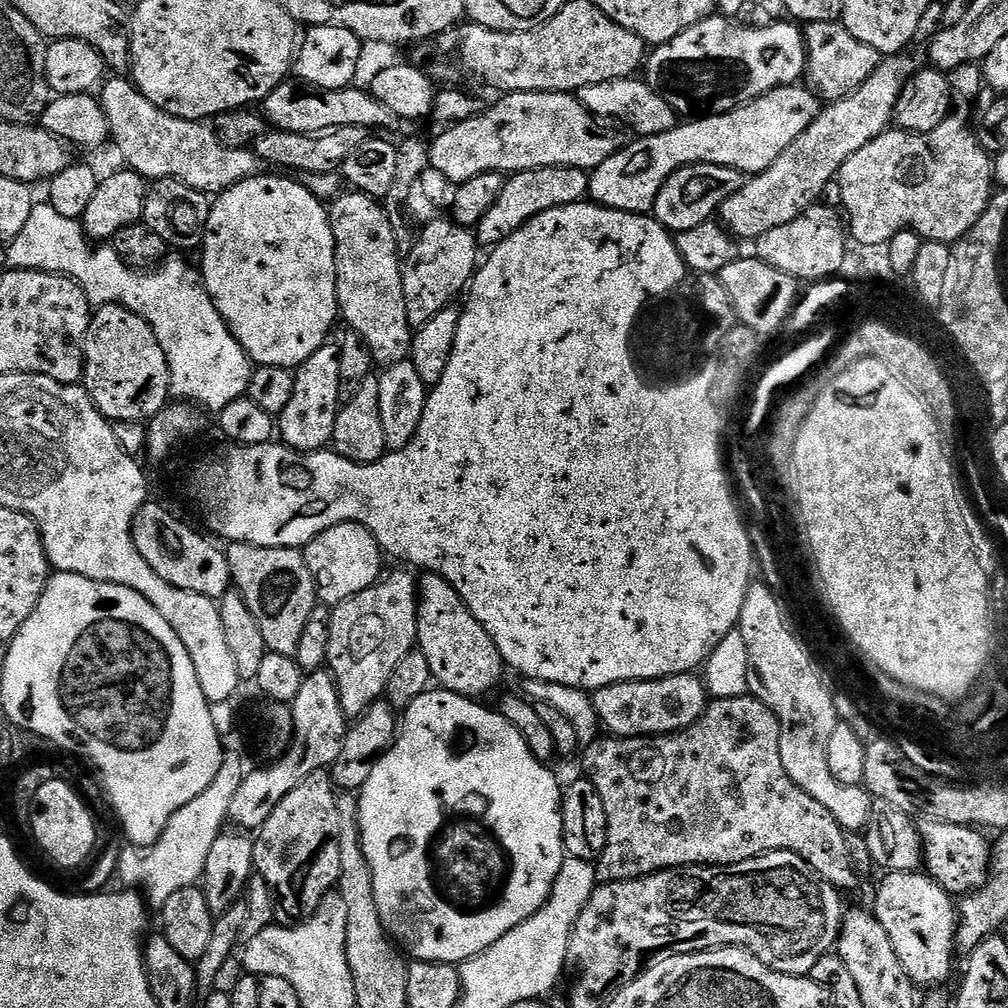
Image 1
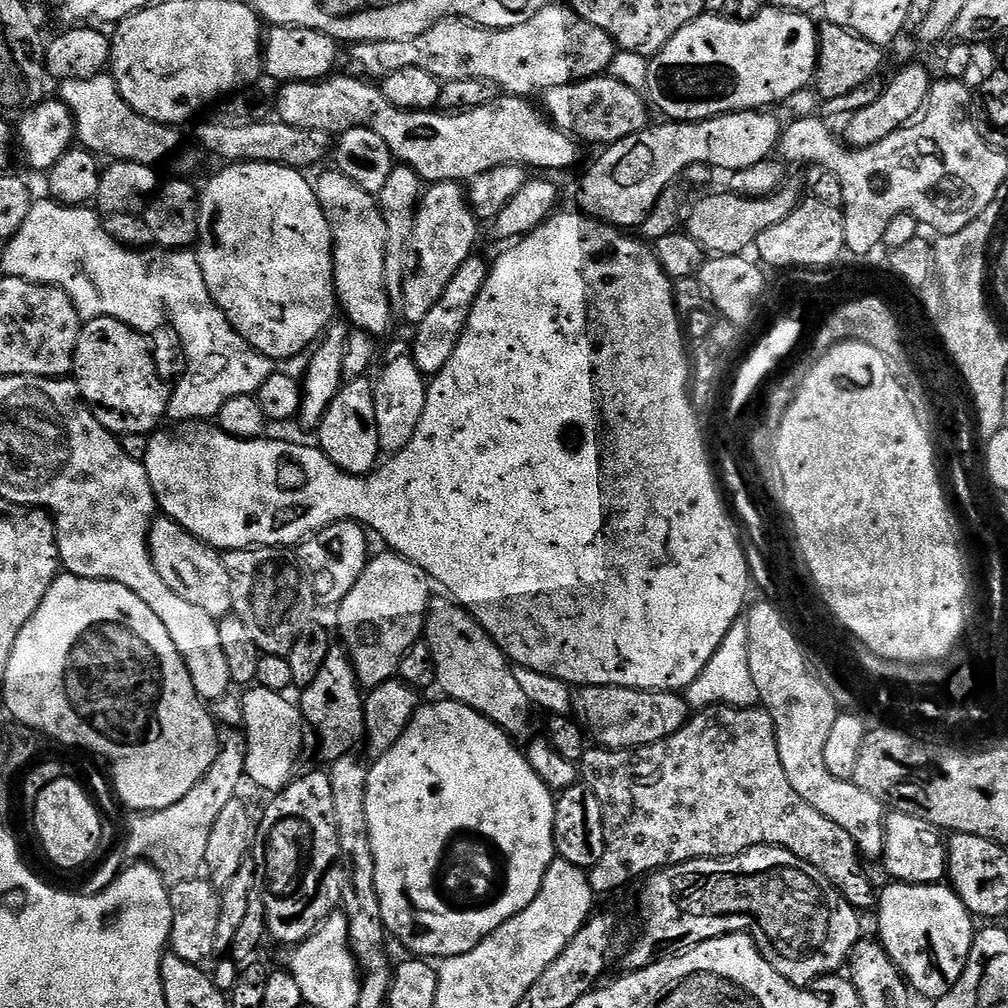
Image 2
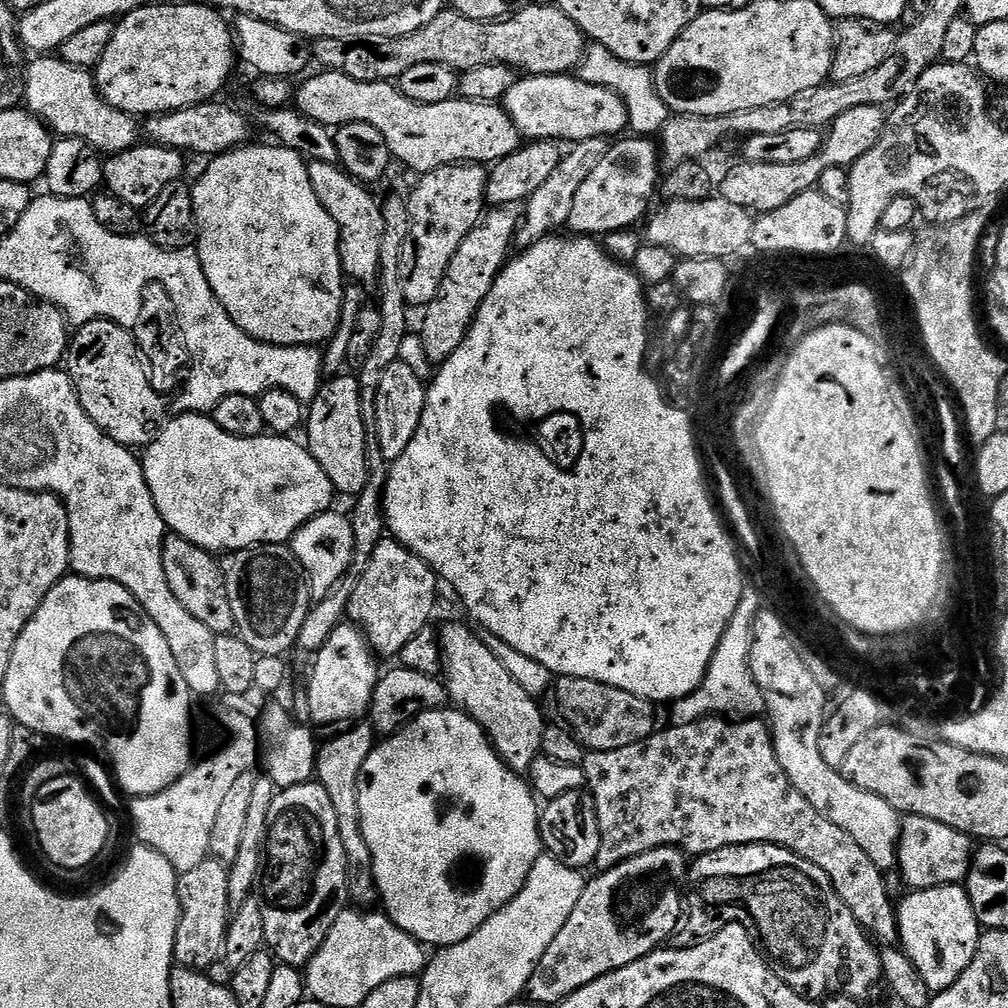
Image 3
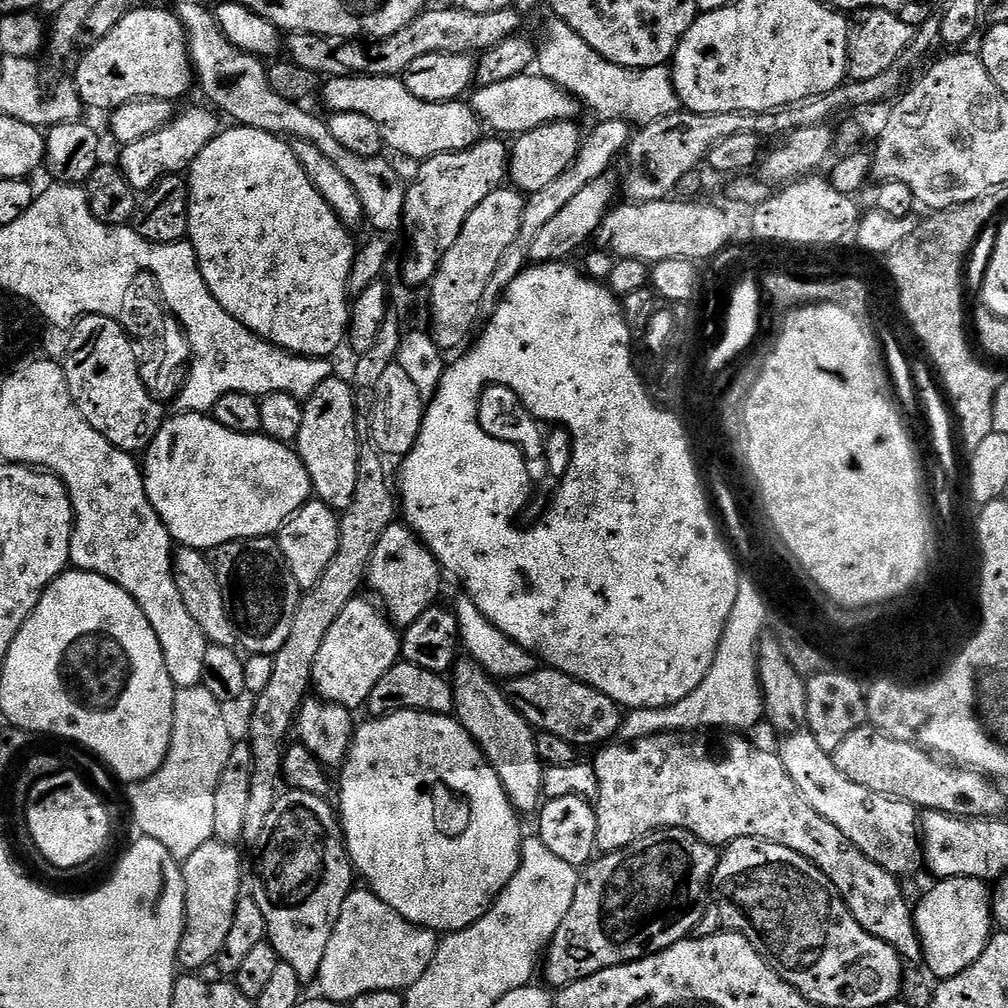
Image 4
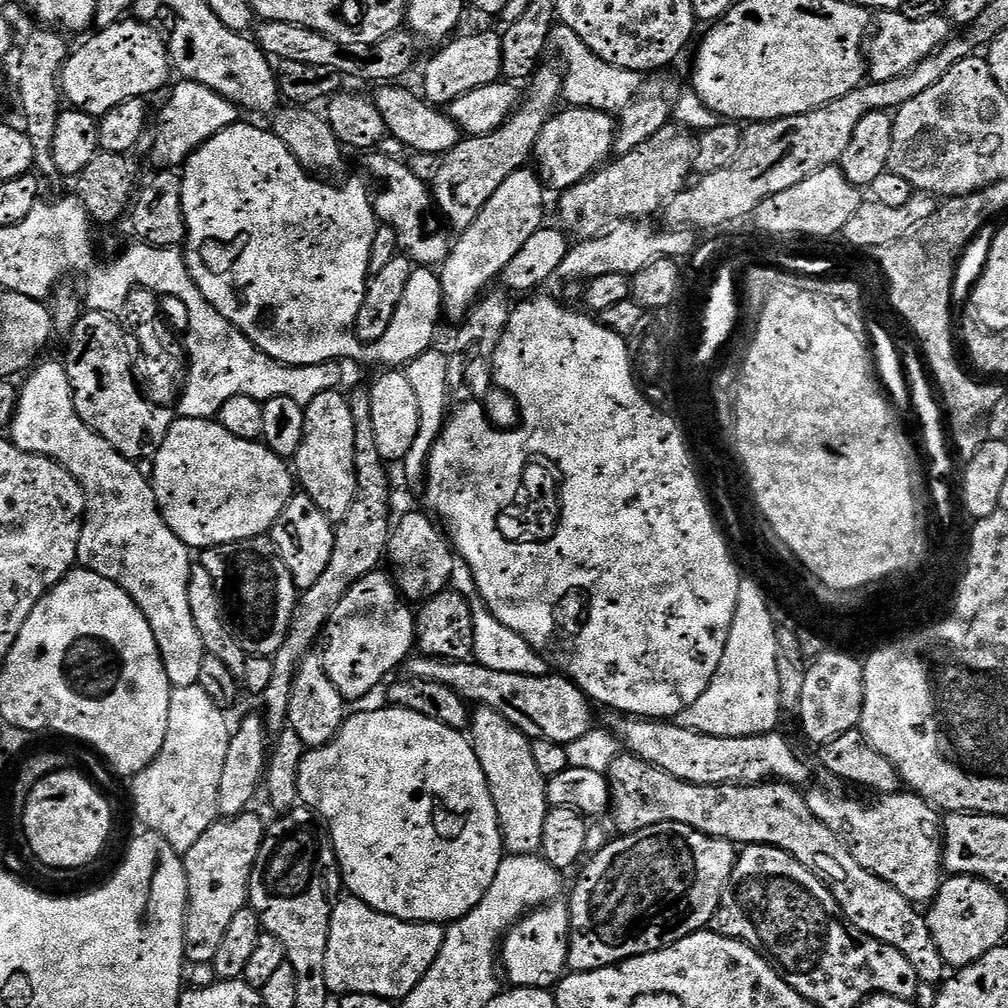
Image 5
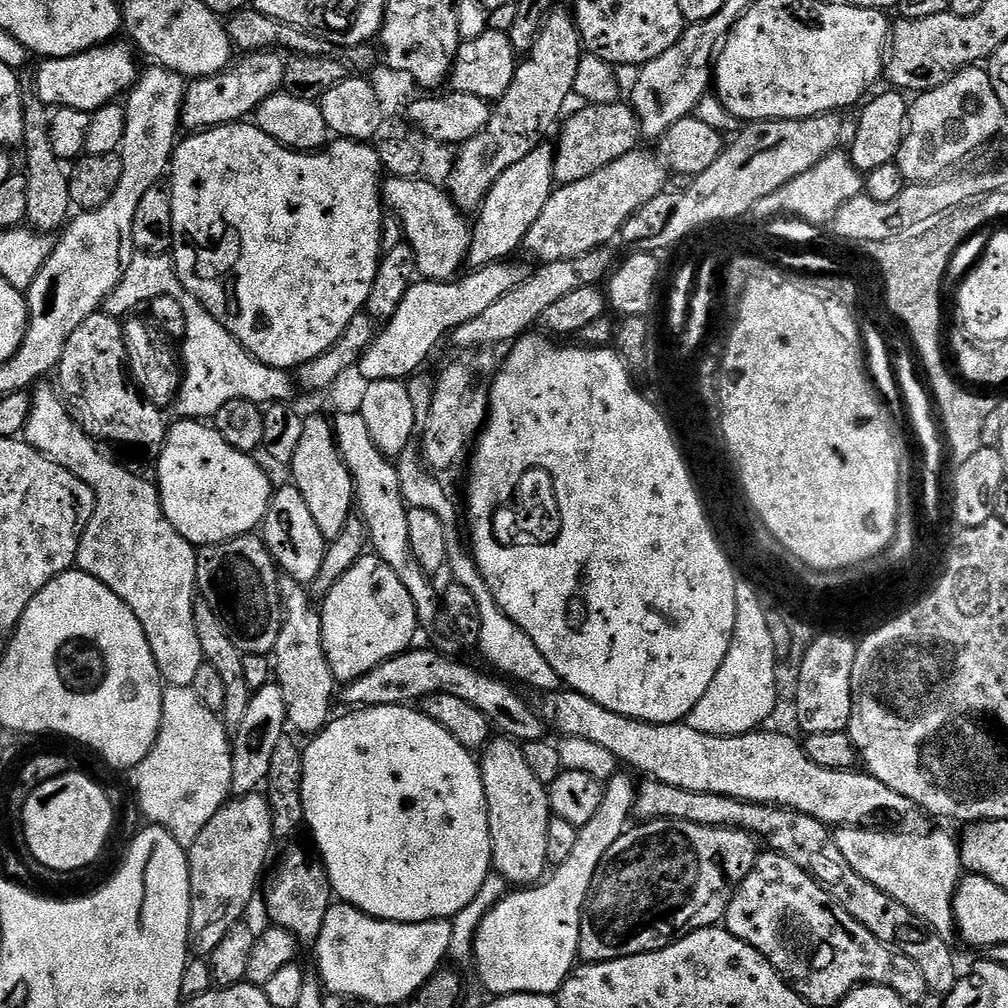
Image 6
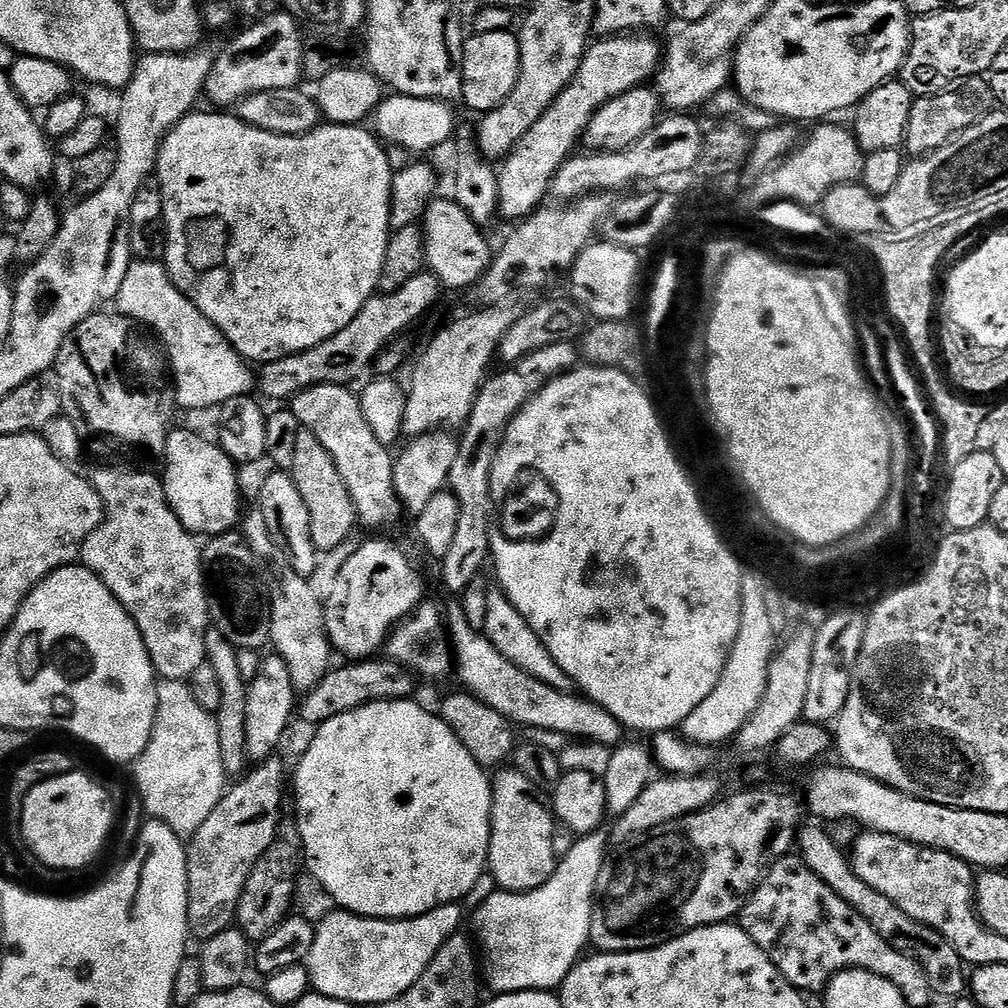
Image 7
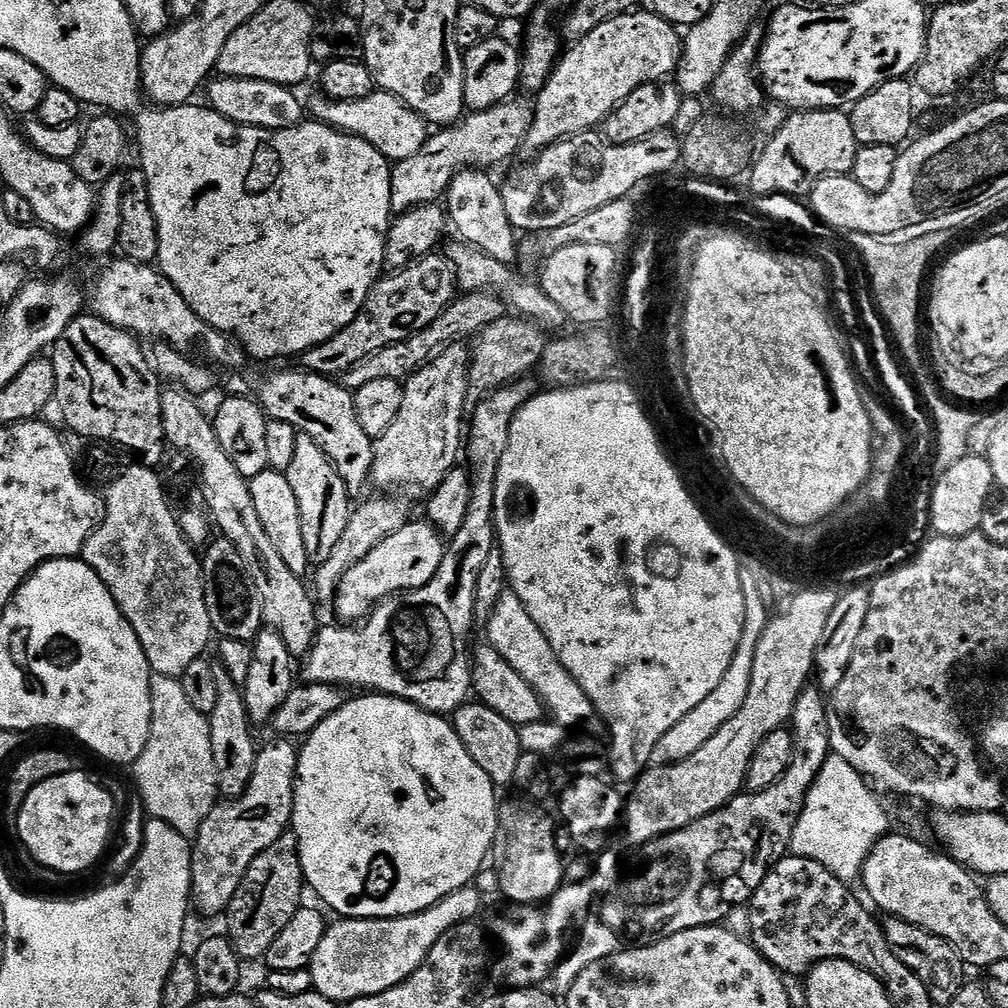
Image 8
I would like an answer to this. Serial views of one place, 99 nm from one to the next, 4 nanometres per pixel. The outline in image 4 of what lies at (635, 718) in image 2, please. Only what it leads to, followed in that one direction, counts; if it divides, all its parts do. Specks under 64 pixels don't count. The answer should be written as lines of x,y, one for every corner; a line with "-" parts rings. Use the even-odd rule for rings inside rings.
540,666
535,672
511,681
510,699
533,728
557,735
571,746
607,745
622,727
622,708
614,698
556,668

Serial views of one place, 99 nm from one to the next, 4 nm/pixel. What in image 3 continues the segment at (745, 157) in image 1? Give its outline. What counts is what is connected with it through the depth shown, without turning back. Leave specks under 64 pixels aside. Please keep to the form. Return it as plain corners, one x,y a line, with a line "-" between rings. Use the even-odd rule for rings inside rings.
620,138
609,147
607,154
594,166
590,178
582,182
574,194
574,206
566,225
569,233
577,236
603,238
610,232
631,229
649,211
648,203
658,192
662,180
662,156
657,145
648,138

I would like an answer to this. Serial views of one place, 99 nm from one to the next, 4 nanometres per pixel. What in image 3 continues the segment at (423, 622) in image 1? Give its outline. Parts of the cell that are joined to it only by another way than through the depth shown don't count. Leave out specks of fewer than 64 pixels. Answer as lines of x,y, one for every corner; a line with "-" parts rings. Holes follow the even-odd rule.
448,624
439,629
444,655
442,676
446,681
449,701
482,726
496,753
513,772
531,773
533,762
542,754
546,718
540,713
536,705
539,703
534,697
526,694
526,690
522,690
522,686
506,674
506,666
494,658
487,639
475,627
472,628
464,624

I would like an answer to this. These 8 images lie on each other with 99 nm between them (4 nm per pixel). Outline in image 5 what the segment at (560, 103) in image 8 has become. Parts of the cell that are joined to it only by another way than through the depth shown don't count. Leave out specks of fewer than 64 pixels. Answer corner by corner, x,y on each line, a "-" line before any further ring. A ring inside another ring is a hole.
525,166
514,170
498,190
494,190
490,202
482,206
482,214
470,222
455,237
448,257
445,258
438,275
441,282
443,300
443,319
463,321
472,311
476,301
485,293
492,279
503,277
506,266
539,228
545,227
544,192
546,185
535,167

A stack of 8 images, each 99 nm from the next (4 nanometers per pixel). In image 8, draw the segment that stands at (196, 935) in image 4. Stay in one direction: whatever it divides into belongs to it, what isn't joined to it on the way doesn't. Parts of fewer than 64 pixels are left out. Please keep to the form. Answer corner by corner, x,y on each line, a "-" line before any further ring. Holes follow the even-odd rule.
272,738
268,745
261,747
256,753
254,774
250,778
250,786
241,796
229,799
227,802
217,803
211,814
202,822
191,841
192,849
192,895
191,903
200,912
208,916
227,913
230,902
234,898
234,890
242,882
250,862
266,850
266,846
274,846
278,838
282,838
286,829
292,823
294,810
294,794
296,793
296,767
300,761
297,745
288,738

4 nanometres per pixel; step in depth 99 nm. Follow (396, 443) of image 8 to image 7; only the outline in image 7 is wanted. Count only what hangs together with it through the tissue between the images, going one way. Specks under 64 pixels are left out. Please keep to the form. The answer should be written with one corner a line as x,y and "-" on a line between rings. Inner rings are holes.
505,302
472,310
469,316
448,324
428,344
428,349
420,356
412,381
407,381
406,410
402,432
405,437
426,435
437,430
452,430
456,424
463,426
468,421
480,385
489,375
488,363
497,353
506,330
520,317
521,305

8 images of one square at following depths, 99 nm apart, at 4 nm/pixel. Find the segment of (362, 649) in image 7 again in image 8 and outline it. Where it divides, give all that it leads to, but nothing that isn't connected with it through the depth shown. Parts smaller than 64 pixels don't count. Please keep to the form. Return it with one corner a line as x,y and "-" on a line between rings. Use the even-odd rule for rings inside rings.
409,522
402,527
402,530
390,534
370,550
366,558
362,558
342,575
334,599
336,616
340,619
337,621
363,621
387,596
395,596
397,592
409,592
426,586
426,582
430,582
430,578
438,574
438,566
444,557
445,547
445,541
440,533
427,522
421,524

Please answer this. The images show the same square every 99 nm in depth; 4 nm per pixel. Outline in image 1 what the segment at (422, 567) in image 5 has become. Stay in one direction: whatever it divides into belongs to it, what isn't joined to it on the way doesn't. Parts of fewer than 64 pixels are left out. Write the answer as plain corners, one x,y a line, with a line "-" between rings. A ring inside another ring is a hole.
411,571
392,572
381,575
376,583
371,584
362,594
354,594
346,602
332,608
330,622
330,646
328,647
327,671
331,672
338,686
338,702
342,704
344,715
359,718
372,704
377,703
387,693
390,674
394,666
406,658
417,647
416,643
416,590
417,577

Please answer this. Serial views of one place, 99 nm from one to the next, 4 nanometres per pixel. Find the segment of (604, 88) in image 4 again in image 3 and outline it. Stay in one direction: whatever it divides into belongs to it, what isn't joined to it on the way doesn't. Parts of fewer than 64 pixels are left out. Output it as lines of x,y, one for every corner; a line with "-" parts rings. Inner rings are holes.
594,44
585,53
583,63
578,69
579,79
587,83
610,89
620,95
629,110
629,127
635,135
648,138
659,135
670,119
668,107
657,92
653,71
641,64
626,63
624,59
611,54
605,47

